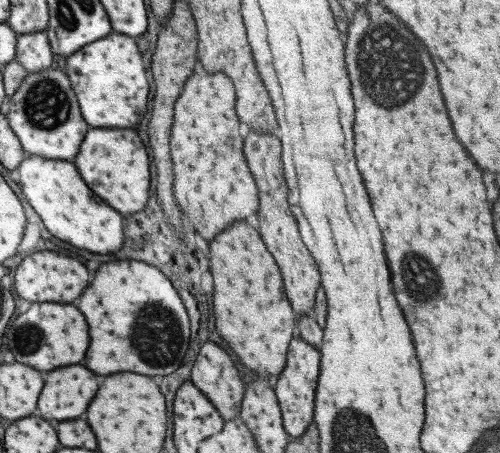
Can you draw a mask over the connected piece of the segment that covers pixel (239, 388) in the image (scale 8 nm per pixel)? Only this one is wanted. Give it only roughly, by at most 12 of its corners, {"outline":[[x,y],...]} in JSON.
{"outline":[[213,342],[201,345],[188,380],[223,422],[238,416],[244,385]]}

